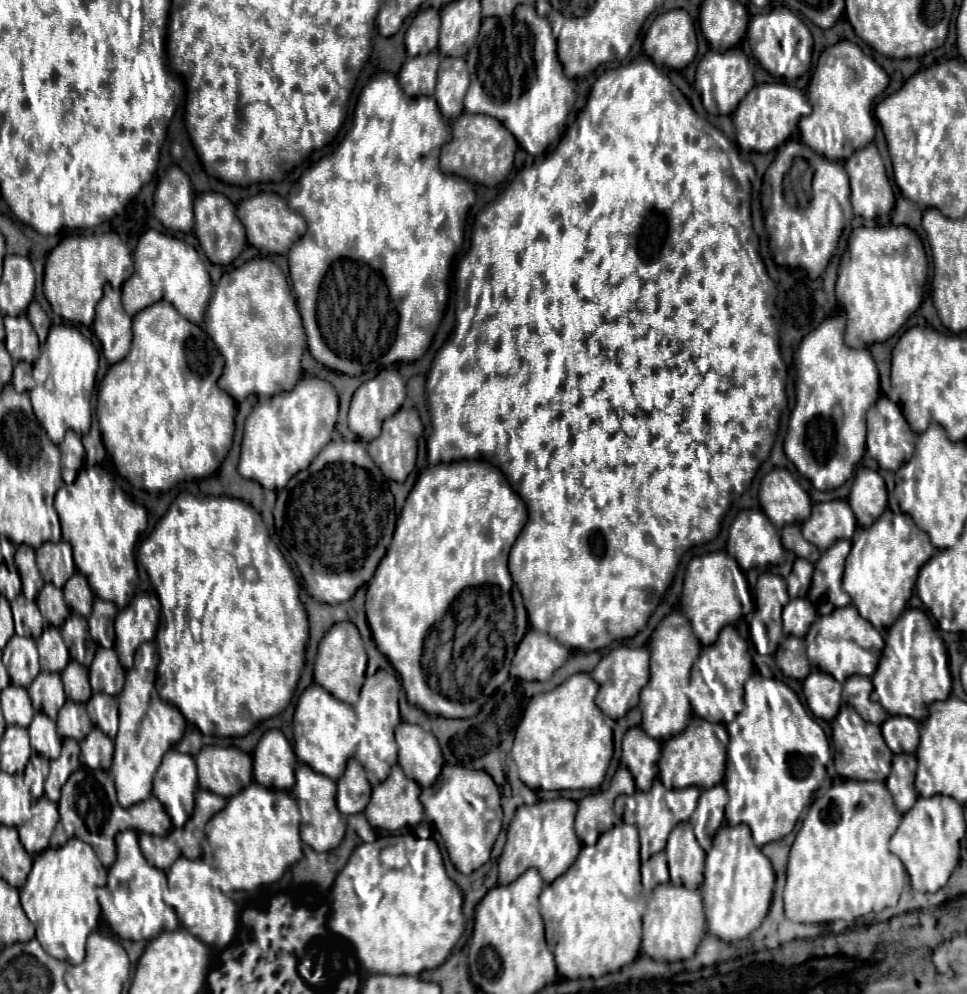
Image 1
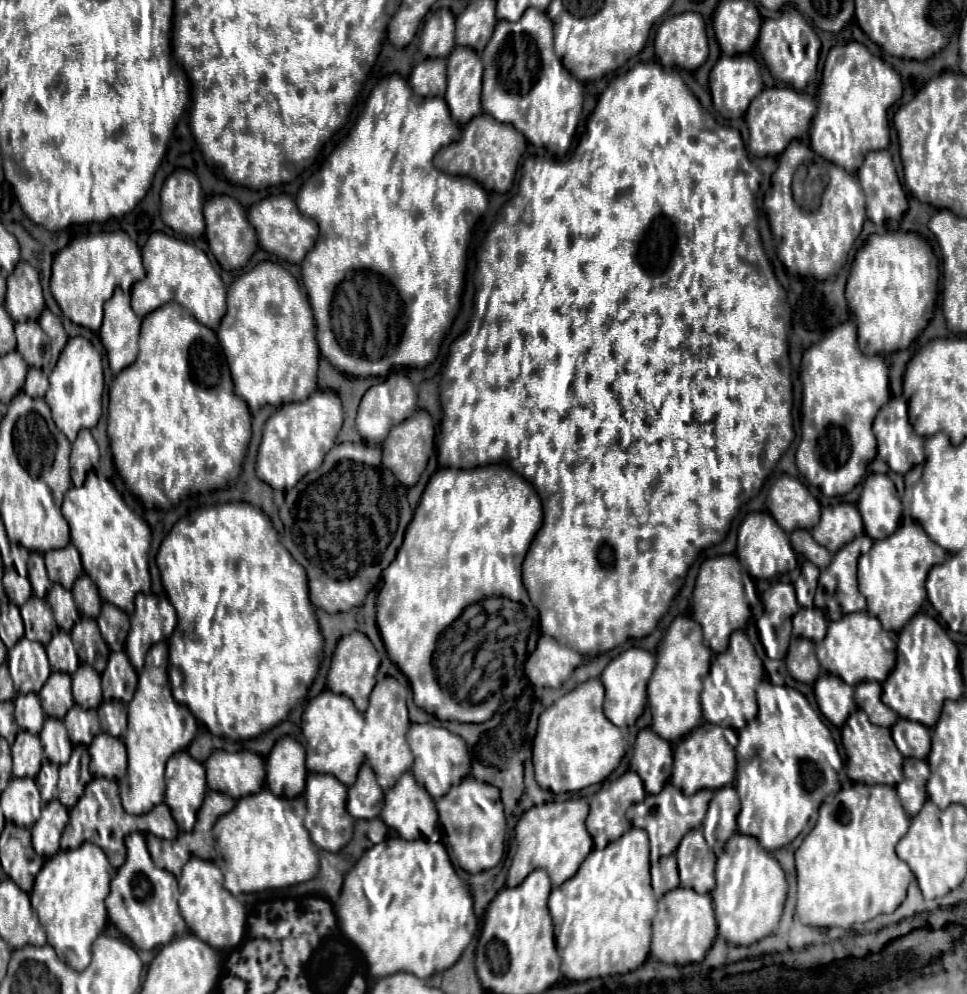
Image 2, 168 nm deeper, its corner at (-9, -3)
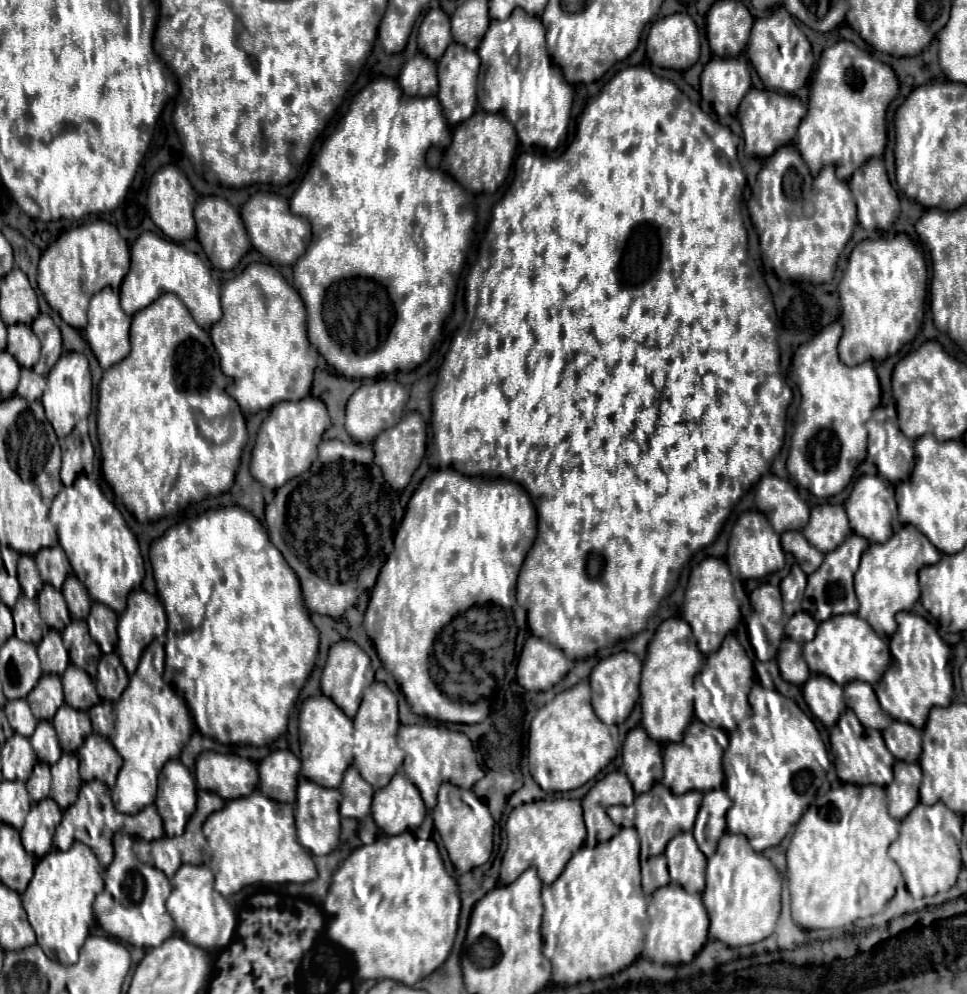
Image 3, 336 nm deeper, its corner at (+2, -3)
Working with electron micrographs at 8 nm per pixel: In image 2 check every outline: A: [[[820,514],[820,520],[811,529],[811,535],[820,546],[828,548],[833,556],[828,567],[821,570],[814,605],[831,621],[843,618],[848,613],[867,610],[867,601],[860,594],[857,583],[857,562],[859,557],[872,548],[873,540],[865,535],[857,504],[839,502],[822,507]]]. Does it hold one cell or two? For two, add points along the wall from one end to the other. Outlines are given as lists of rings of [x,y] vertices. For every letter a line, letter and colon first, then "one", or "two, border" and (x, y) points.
A: two, border (864, 534), (846, 542), (833, 554)

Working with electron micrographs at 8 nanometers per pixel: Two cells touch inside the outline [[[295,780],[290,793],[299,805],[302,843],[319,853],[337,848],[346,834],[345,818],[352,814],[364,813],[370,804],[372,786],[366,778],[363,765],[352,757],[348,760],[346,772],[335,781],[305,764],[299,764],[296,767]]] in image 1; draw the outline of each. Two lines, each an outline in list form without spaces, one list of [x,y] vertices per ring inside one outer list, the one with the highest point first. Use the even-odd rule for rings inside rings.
[[[352,757],[348,760],[346,772],[336,781],[336,808],[345,818],[364,813],[370,804],[371,790],[363,765]]]
[[[299,764],[295,772],[295,785],[290,793],[297,800],[300,810],[300,838],[303,844],[319,853],[325,853],[341,845],[346,834],[346,821],[336,808],[336,781],[315,772],[305,764]]]

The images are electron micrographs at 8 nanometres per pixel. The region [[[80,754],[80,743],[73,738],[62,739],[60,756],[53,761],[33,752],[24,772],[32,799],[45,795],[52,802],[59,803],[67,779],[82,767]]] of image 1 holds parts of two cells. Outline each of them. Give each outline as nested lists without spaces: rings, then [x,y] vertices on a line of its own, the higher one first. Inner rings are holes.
[[[73,738],[62,739],[60,756],[50,761],[50,773],[44,783],[44,795],[52,802],[59,803],[61,792],[71,774],[82,767],[80,743]]]
[[[33,752],[26,767],[24,772],[26,786],[30,789],[32,799],[39,799],[40,796],[44,796],[44,783],[50,773],[50,760]]]

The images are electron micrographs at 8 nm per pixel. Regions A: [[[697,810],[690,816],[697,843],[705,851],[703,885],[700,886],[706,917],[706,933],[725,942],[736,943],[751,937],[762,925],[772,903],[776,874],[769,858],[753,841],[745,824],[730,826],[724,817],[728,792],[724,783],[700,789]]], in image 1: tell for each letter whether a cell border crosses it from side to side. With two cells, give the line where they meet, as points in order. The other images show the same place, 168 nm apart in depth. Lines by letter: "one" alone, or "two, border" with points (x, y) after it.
A: two, border (725, 824), (715, 833), (711, 840), (711, 846), (705, 853)

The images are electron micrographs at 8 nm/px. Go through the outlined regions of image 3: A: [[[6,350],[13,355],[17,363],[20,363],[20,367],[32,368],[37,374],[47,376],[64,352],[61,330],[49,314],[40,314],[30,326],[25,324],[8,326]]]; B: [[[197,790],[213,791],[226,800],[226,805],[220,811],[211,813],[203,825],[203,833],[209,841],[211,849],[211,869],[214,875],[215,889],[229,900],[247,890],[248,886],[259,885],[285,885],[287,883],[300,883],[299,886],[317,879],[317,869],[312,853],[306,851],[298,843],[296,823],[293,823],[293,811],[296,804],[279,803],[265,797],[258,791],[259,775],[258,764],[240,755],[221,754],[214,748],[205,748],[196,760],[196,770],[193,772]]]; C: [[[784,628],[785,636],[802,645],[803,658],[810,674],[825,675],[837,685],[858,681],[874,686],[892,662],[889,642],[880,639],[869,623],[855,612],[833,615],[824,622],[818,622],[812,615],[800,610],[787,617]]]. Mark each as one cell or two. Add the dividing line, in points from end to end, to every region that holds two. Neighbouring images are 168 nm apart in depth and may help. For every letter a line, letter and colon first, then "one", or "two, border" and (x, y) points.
A: two, border (30, 326), (41, 346), (39, 357), (32, 368)
B: two, border (257, 790), (246, 796), (226, 800)
C: two, border (818, 622), (814, 637), (802, 646)

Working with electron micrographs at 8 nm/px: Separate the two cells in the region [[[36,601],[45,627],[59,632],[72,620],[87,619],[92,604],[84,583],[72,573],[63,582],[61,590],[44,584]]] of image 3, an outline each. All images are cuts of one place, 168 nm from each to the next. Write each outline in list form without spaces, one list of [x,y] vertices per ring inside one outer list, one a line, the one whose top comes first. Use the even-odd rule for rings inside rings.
[[[70,573],[61,588],[72,620],[85,620],[89,616],[92,600],[81,580]]]
[[[44,584],[36,601],[45,627],[62,632],[71,623],[72,617],[61,590]]]

